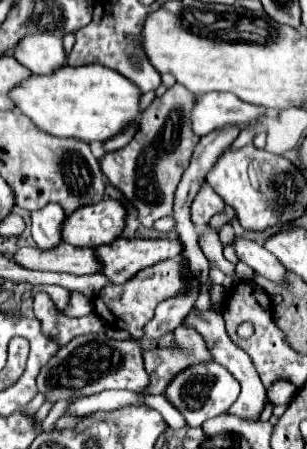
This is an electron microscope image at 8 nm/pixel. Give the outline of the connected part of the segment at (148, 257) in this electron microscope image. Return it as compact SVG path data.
M115 238L111 244L97 246L95 254L103 268L99 274L107 276L111 284L123 284L139 270L167 258L179 258L181 242L173 238L141 240L141 238Z

